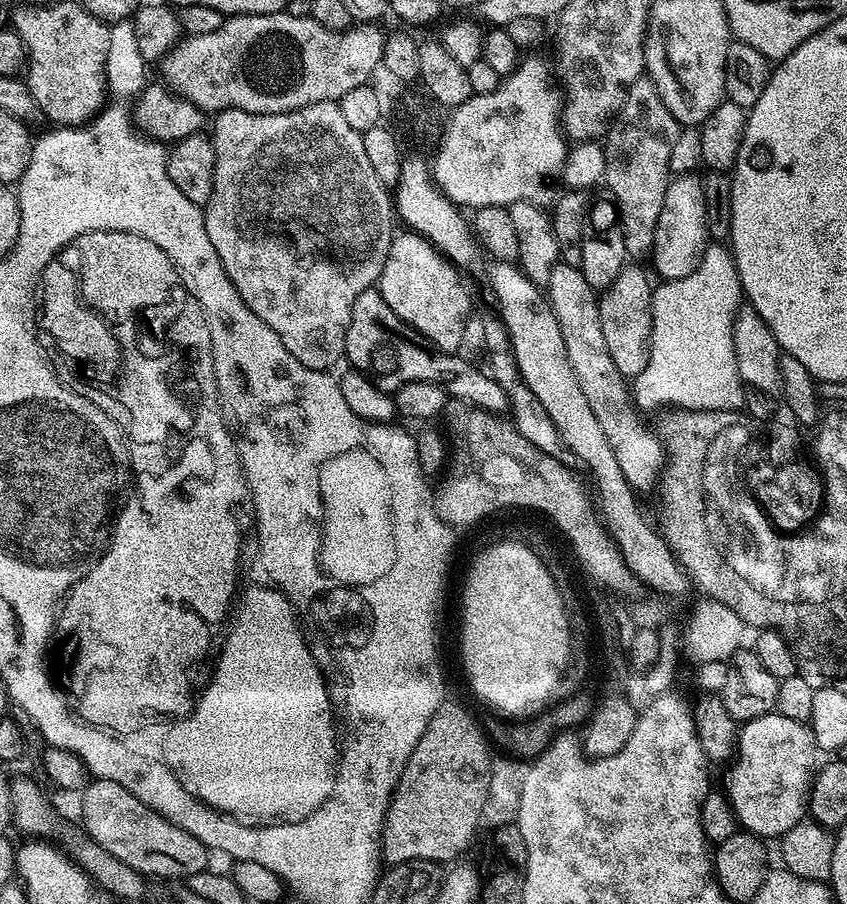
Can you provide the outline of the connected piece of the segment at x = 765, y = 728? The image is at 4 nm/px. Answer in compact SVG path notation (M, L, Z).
M775 710L743 721L734 751L736 765L729 770L728 781L722 786L737 825L761 838L781 838L797 826L810 808L816 756L818 749L808 724L794 722L794 718L781 716Z

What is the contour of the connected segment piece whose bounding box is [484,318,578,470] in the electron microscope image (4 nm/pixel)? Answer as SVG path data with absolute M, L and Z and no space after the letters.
M492 318L484 324L484 344L488 347L488 364L487 371L494 378L494 382L498 382L498 386L502 386L502 390L508 396L510 405L511 419L516 425L518 434L522 434L522 438L526 438L526 442L530 442L538 450L542 450L542 454L550 454L550 458L554 458L554 462L564 464L569 469L575 469L578 461L572 451L566 446L566 442L562 442L562 434L558 434L558 426L554 426L554 422L550 422L550 414L546 414L546 410L542 407L542 402L538 402L538 398L534 398L534 392L530 390L530 386L526 386L524 379L517 370L516 359L512 354L512 343L508 338L508 332L505 331L504 325L499 319Z

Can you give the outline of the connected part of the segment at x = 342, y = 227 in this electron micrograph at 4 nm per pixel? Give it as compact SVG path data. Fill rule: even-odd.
M335 100L314 102L293 112L274 114L254 114L246 110L228 108L225 112L215 113L213 120L216 121L213 124L211 121L210 124L210 132L212 128L210 145L215 156L212 193L202 211L206 234L210 238L211 245L214 246L214 254L218 254L230 282L234 282L245 306L254 314L258 314L258 318L262 318L262 322L266 322L266 326L270 326L270 330L278 334L278 338L282 338L286 350L290 350L290 354L294 354L294 358L302 362L302 366L310 366L310 370L319 372L332 370L332 367L344 356L346 330L350 326L354 298L358 298L362 290L373 287L379 281L388 253L388 240L380 229L380 203L384 200L386 185L378 182L374 169L370 167L370 161L366 159L363 135L358 130L354 130L354 126L349 126L342 115L339 103Z

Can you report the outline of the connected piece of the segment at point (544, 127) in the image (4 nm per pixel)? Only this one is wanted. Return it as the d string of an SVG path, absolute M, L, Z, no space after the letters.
M525 55L515 70L503 77L498 87L490 90L490 94L473 94L466 102L451 109L439 140L436 161L433 159L430 164L432 178L440 191L461 209L510 206L514 202L551 205L554 200L552 187L561 179L570 147L562 127L562 100L560 102L551 66L540 56Z

